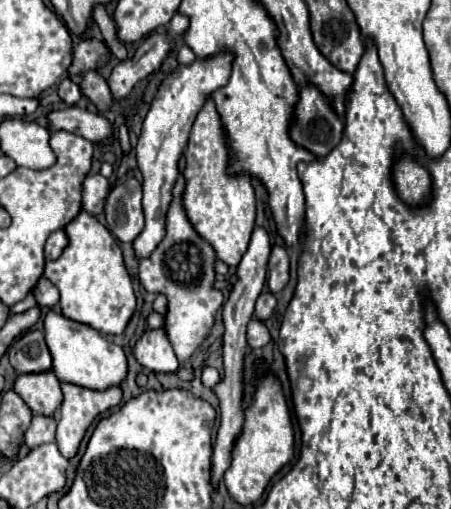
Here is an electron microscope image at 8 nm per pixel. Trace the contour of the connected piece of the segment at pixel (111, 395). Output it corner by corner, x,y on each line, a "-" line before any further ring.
62,383
62,393
64,393
64,403
60,407
60,419
58,419
58,431
56,431
56,445
60,449
60,453
66,457
66,459
72,459
76,453
78,453
78,447
88,431
88,427
92,425
92,421
116,407
122,399
122,389
120,387
110,387
106,391
92,391
92,389
84,389
84,387
78,387
78,385
72,385
72,383

